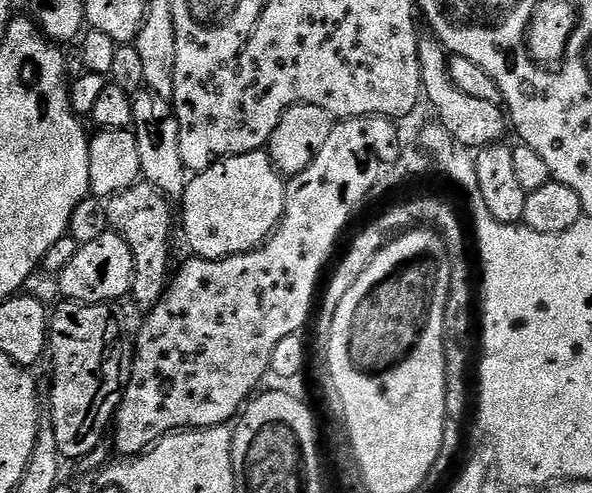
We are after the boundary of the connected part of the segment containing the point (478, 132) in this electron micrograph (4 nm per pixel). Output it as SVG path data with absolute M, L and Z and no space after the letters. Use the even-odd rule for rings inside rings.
M436 37L418 38L417 52L419 53L419 73L424 98L429 98L431 106L437 110L440 126L446 127L454 139L466 149L480 149L488 143L504 140L505 127L507 131L507 115L498 104L491 101L475 101L468 93L463 93L453 83L449 76L449 61L447 52L441 46L441 40Z

